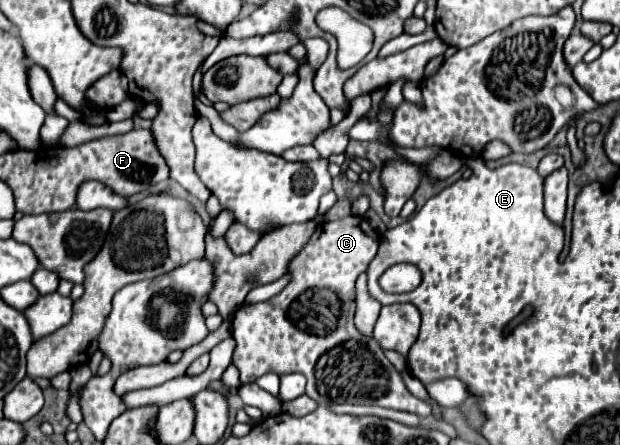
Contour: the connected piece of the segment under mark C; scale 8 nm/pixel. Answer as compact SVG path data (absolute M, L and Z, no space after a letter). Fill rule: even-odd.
M348 216L336 222L322 222L318 224L316 232L312 234L310 242L304 246L304 250L290 262L290 284L276 296L272 296L266 302L258 304L244 304L240 310L236 310L232 320L232 336L236 340L234 348L234 366L240 370L240 384L254 384L262 374L274 372L278 376L300 372L306 376L306 394L316 400L318 404L368 404L368 406L382 406L392 410L404 410L418 414L420 418L430 416L430 406L416 396L412 396L400 374L394 370L394 366L386 360L380 344L372 338L362 336L352 322L354 314L354 282L360 272L366 270L368 262L374 258L380 244L380 234L372 230L366 218L360 216ZM330 298L338 298L338 308L334 308L336 316L336 328L322 336L318 334L318 326L334 324L332 320L332 308L334 304L328 304Z

